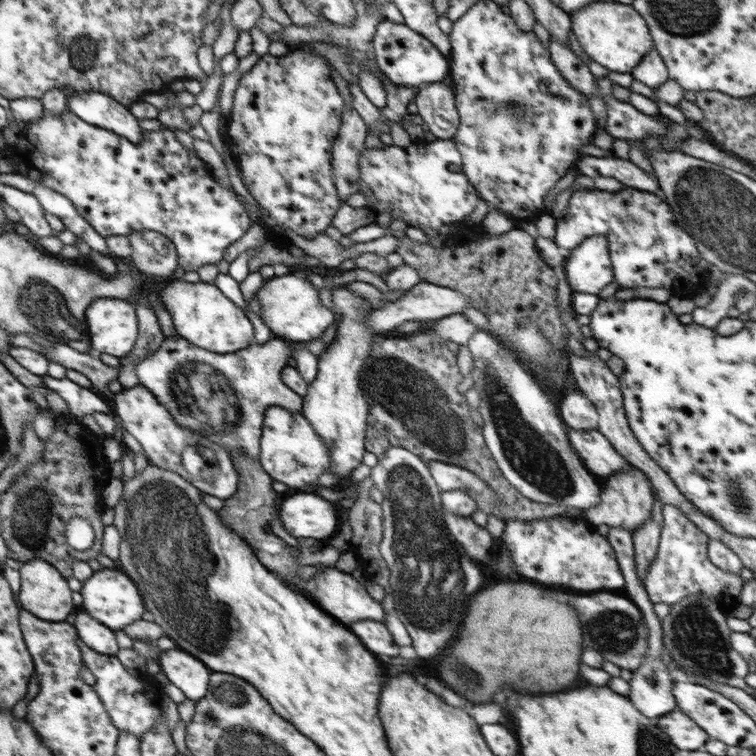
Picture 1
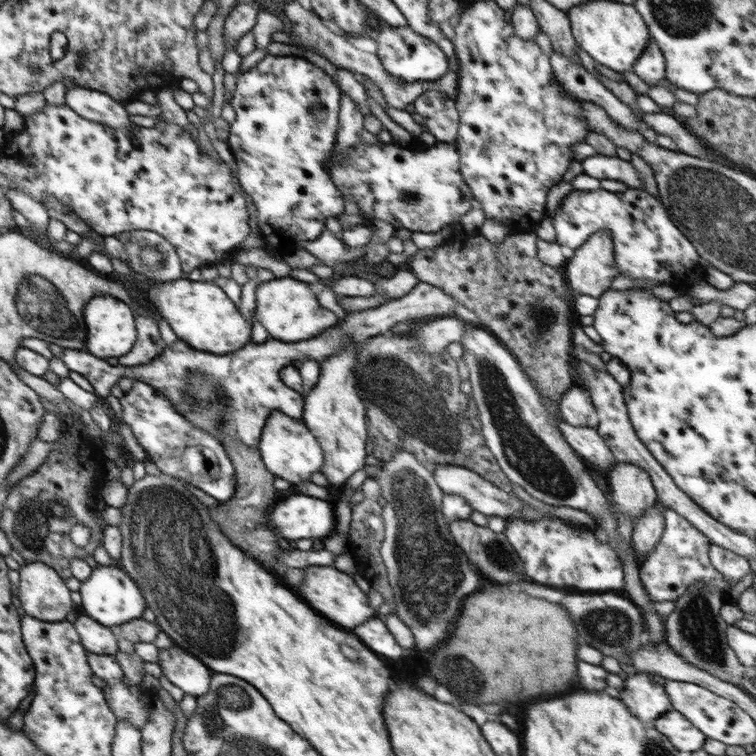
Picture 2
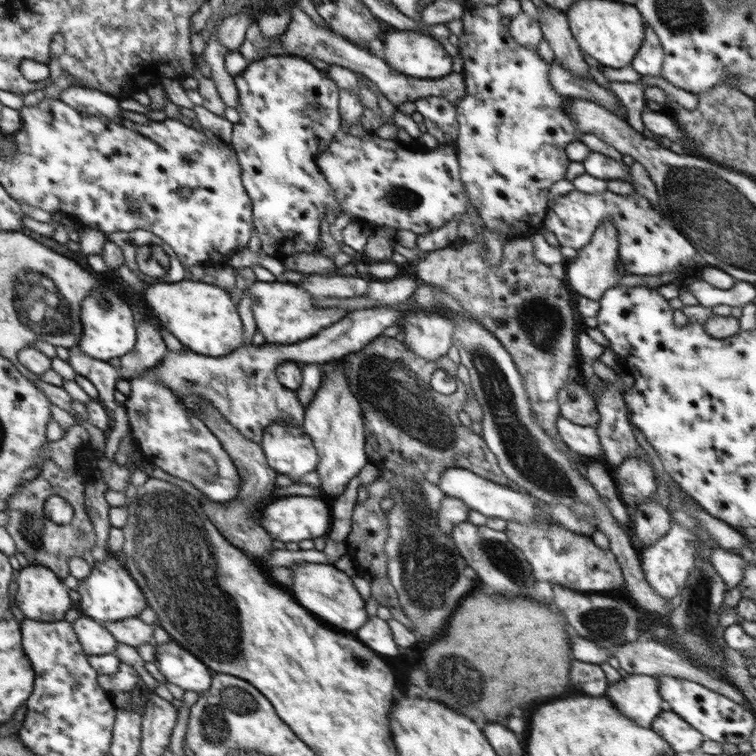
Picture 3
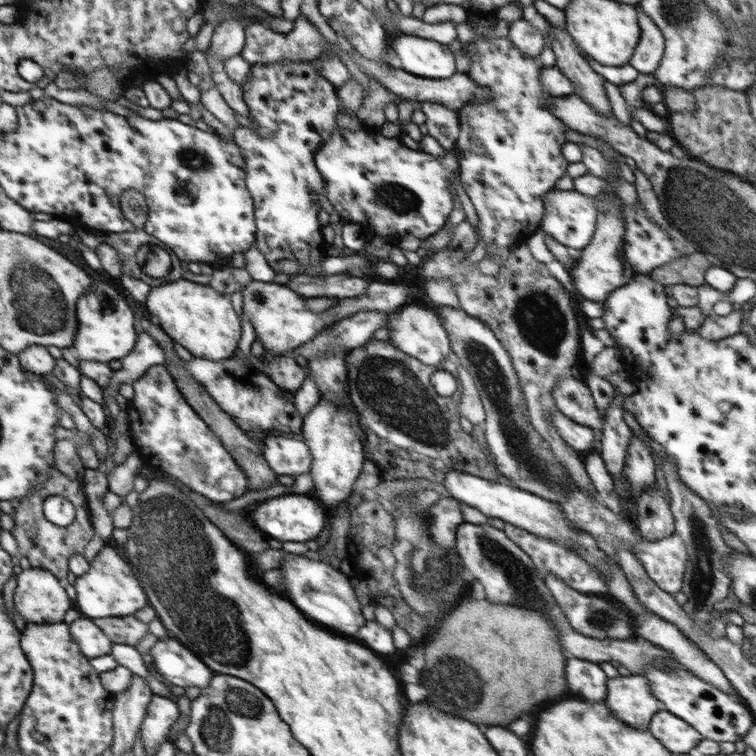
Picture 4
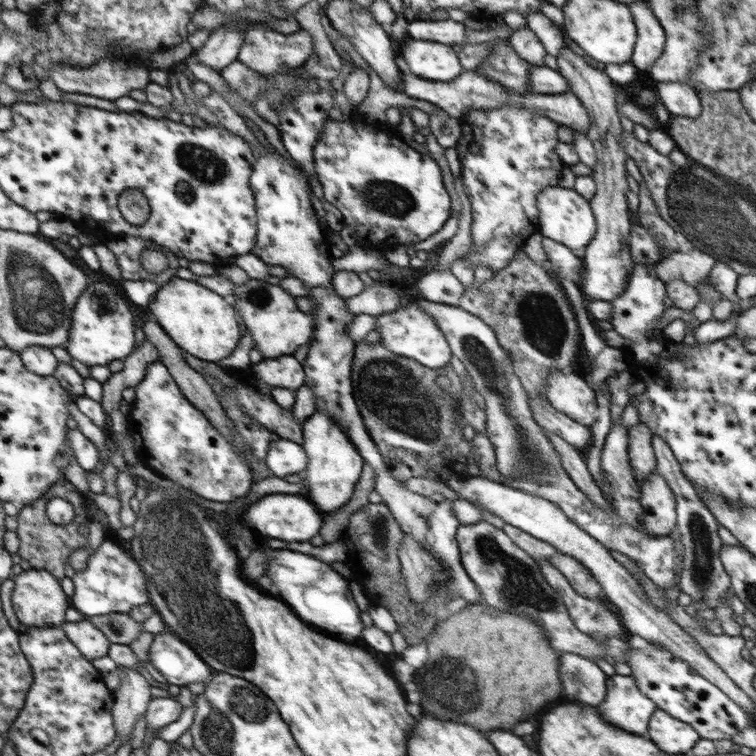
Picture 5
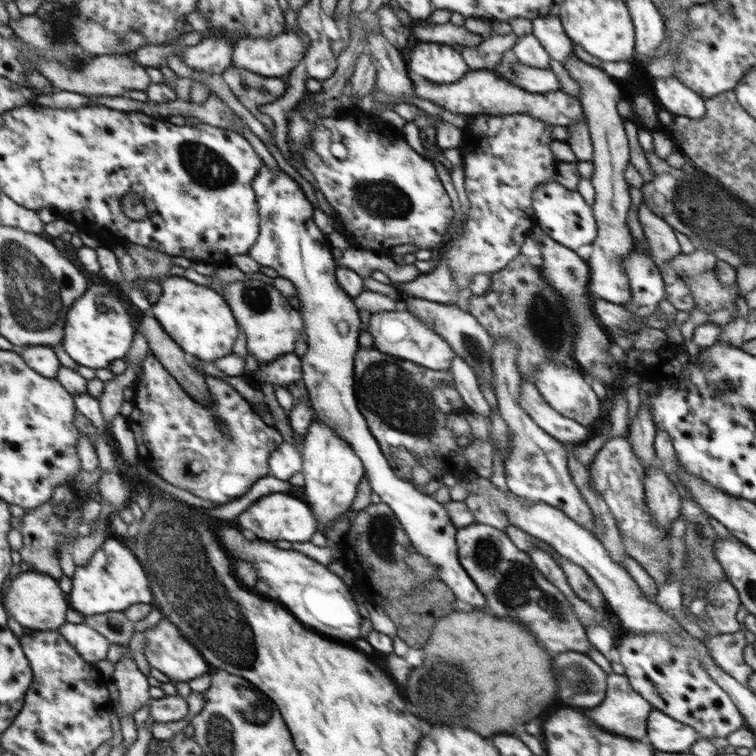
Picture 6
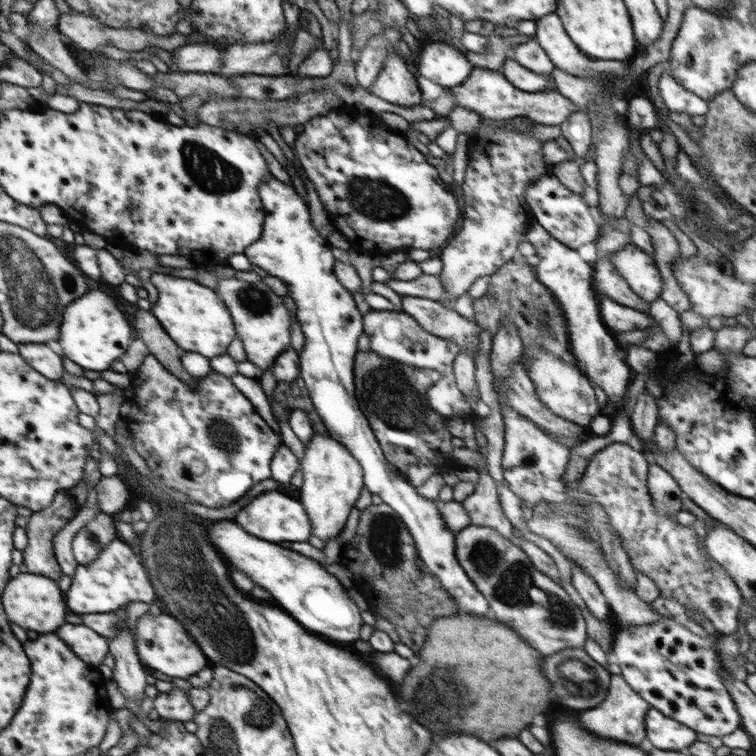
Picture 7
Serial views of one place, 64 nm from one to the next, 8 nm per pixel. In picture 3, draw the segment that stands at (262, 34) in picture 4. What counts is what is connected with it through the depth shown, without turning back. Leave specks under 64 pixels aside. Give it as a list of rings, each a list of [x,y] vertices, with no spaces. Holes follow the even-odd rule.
[[[297,3],[293,5],[292,19],[284,33],[267,39],[260,33],[260,29],[255,21],[246,29],[244,42],[238,51],[246,60],[256,61],[257,58],[260,59],[269,55],[266,48],[271,45],[284,46],[284,54],[290,57],[304,59],[312,56],[312,58],[318,58],[318,60],[323,60],[330,65],[337,64],[351,71],[361,73],[368,78],[373,89],[378,90],[392,104],[395,104],[396,107],[404,104],[404,102],[415,102],[428,96],[443,96],[452,104],[456,105],[467,93],[467,86],[465,85],[465,78],[462,72],[452,72],[441,79],[415,79],[414,77],[403,75],[401,72],[395,71],[386,61],[380,59],[380,57],[352,43],[349,39],[336,37],[333,30],[328,31],[328,29],[324,29],[324,27],[318,25],[304,11],[300,10]]]

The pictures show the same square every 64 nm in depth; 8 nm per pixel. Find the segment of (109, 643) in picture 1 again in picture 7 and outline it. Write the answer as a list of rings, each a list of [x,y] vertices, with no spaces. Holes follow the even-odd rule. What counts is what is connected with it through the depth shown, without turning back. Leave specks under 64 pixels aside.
[[[65,624],[56,633],[82,661],[90,662],[90,664],[94,664],[94,667],[99,667],[100,662],[104,660],[106,638],[100,636],[100,633],[96,634],[96,630],[90,630],[89,625]]]

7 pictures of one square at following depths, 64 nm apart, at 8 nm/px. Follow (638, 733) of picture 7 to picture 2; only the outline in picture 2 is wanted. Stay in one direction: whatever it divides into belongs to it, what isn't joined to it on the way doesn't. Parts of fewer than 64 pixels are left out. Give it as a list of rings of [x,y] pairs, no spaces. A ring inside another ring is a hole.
[[[640,673],[630,675],[625,681],[620,692],[612,687],[605,687],[606,693],[618,696],[624,700],[626,708],[644,724],[654,722],[658,716],[665,712],[673,711],[672,703],[666,695],[664,688],[666,678],[654,673]]]

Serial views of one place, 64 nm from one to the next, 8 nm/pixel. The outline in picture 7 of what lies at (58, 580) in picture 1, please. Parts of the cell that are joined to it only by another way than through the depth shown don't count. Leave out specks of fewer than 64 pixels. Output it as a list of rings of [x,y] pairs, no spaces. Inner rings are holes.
[[[17,572],[15,577],[8,582],[4,594],[1,594],[1,601],[9,619],[22,629],[35,631],[38,634],[54,633],[66,624],[68,608],[64,602],[64,594],[50,577]]]

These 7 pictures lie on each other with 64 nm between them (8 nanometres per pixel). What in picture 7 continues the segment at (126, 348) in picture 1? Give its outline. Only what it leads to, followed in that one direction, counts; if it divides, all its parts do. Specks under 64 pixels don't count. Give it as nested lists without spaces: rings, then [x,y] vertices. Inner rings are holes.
[[[91,289],[88,294],[82,296],[82,300],[78,300],[78,304],[70,303],[70,312],[66,312],[66,324],[62,324],[62,340],[56,342],[60,345],[61,354],[68,356],[76,364],[80,364],[85,370],[95,370],[102,372],[111,368],[112,363],[118,360],[126,348],[130,346],[132,340],[132,325],[128,322],[128,318],[120,312],[120,308],[116,306],[114,299],[108,294],[100,292],[100,290]]]

